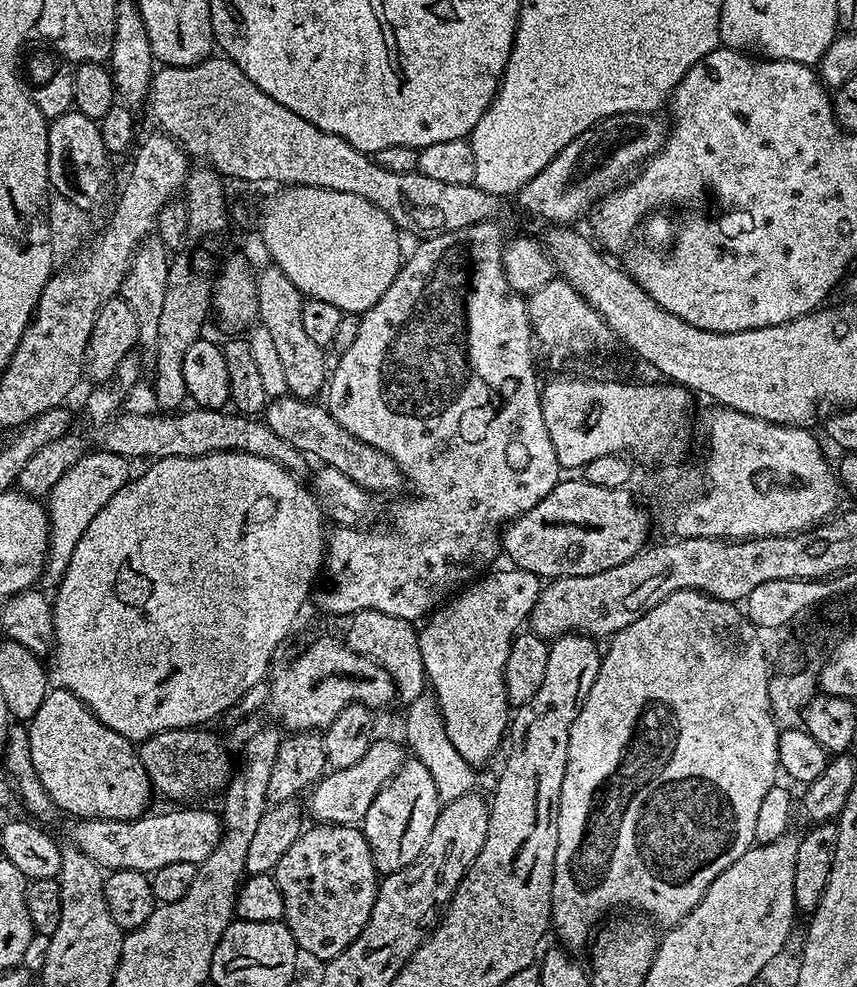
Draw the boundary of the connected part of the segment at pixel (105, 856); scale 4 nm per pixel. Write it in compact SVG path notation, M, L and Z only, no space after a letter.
M176 806L173 812L156 812L136 820L73 819L67 839L105 873L134 870L151 874L174 862L199 865L214 853L221 836L221 817L200 806Z

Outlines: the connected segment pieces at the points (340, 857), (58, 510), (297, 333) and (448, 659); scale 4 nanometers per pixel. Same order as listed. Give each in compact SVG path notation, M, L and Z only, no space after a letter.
M319 822L305 827L294 846L282 854L274 875L282 892L283 923L294 934L301 953L309 952L319 962L327 962L362 934L370 910L374 910L378 873L359 827Z
M97 450L85 453L76 464L67 470L66 474L56 482L49 492L46 500L48 509L48 556L47 564L44 565L43 583L48 583L52 590L59 588L62 578L66 574L66 566L70 566L70 558L73 557L74 550L77 548L78 540L85 533L86 528L94 520L98 510L102 510L106 502L131 479L129 459L113 452Z
M267 266L268 268L259 269L258 279L256 282L256 297L258 298L258 320L264 325L267 333L271 335L272 341L278 348L279 361L282 362L283 373L286 374L286 386L291 395L296 396L300 400L315 401L316 396L325 391L326 385L330 379L330 360L326 355L325 349L318 346L318 342L313 342L306 334L306 330L302 323L302 306L304 305L305 296L300 293L298 286L294 286L294 282L290 282L290 278L286 278L286 274L280 268L275 266Z
M508 566L505 572L496 571L481 575L463 590L457 591L451 599L435 609L419 629L424 674L435 695L446 733L454 744L454 750L458 750L462 758L473 766L486 763L499 750L504 736L506 740L510 728L510 705L504 681L506 658L510 654L512 639L531 617L542 587L541 577L525 568Z

